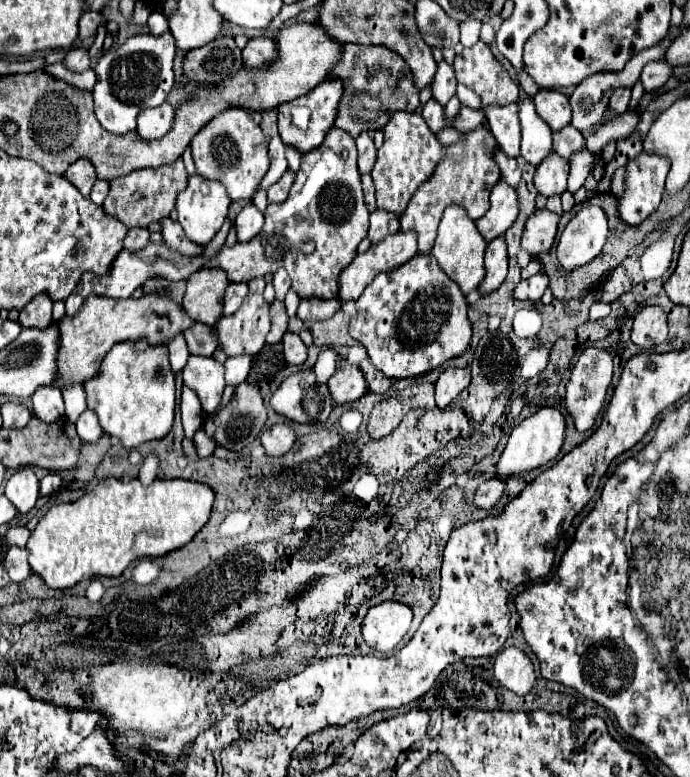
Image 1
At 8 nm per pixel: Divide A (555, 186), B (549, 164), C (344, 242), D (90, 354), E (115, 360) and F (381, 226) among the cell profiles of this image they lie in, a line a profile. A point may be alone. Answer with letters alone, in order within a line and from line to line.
A B
C
D
E
F

